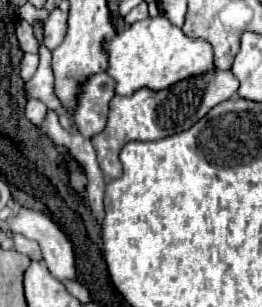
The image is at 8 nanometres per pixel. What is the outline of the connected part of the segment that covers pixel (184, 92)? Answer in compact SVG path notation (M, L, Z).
M213 68L211 72L205 72L203 76L191 76L185 78L171 88L153 92L149 88L139 88L131 96L115 96L109 104L109 118L103 132L91 138L93 148L97 150L97 160L101 170L107 178L119 178L121 176L121 162L119 152L129 140L159 140L167 138L171 134L189 130L193 124L197 124L213 106L229 100L239 88L237 78L231 72L223 72L219 68Z

